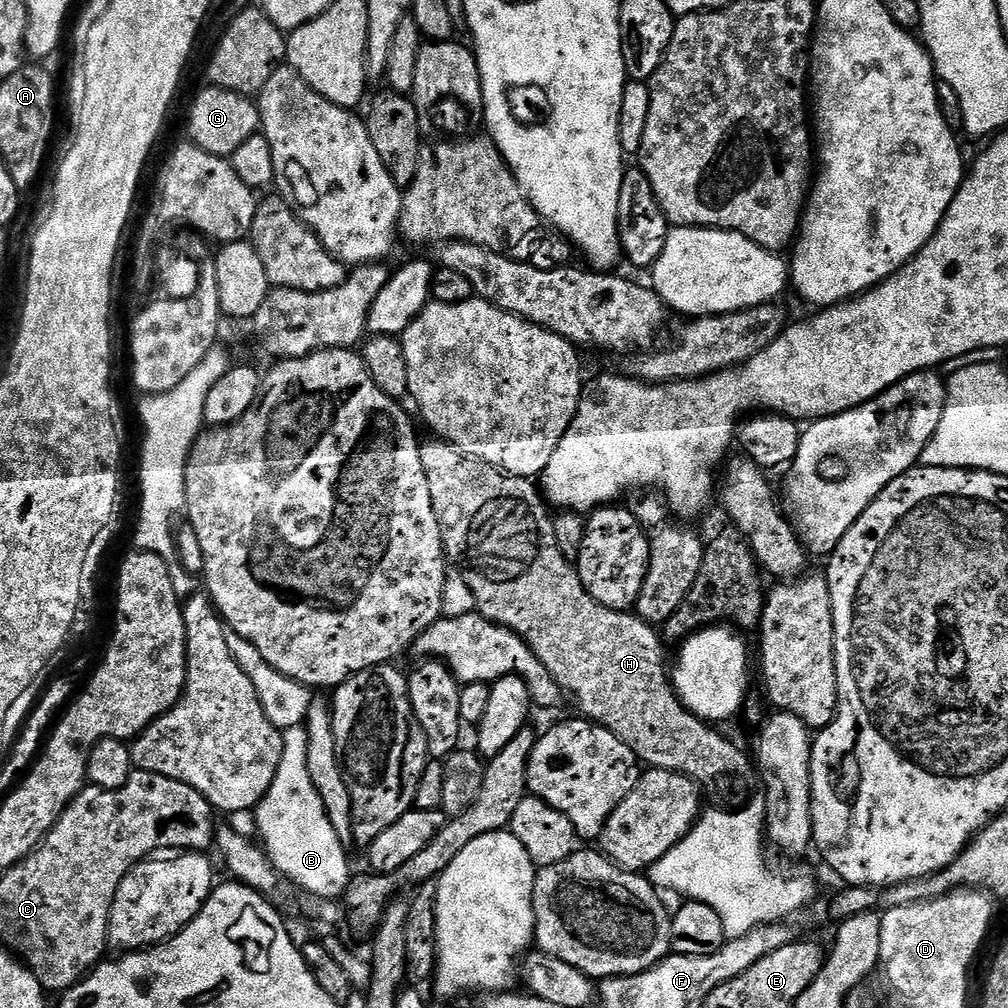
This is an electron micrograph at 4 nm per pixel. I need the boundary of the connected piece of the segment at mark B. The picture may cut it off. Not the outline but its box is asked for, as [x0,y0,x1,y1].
[254,726,350,900]

